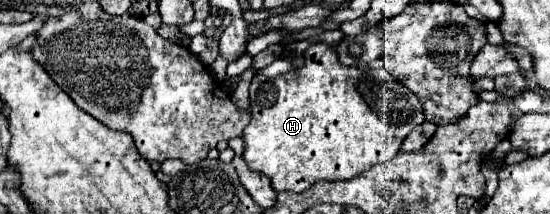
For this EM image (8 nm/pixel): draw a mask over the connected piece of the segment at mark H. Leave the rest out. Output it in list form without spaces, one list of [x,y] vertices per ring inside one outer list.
[[[312,44],[304,52],[304,58],[306,64],[298,70],[276,78],[254,76],[250,84],[252,122],[244,128],[242,158],[250,170],[266,174],[276,192],[304,192],[320,180],[352,180],[374,164],[392,160],[400,152],[404,138],[424,122],[422,106],[414,92],[402,88],[386,68],[370,72],[354,66],[346,68],[328,44]]]

